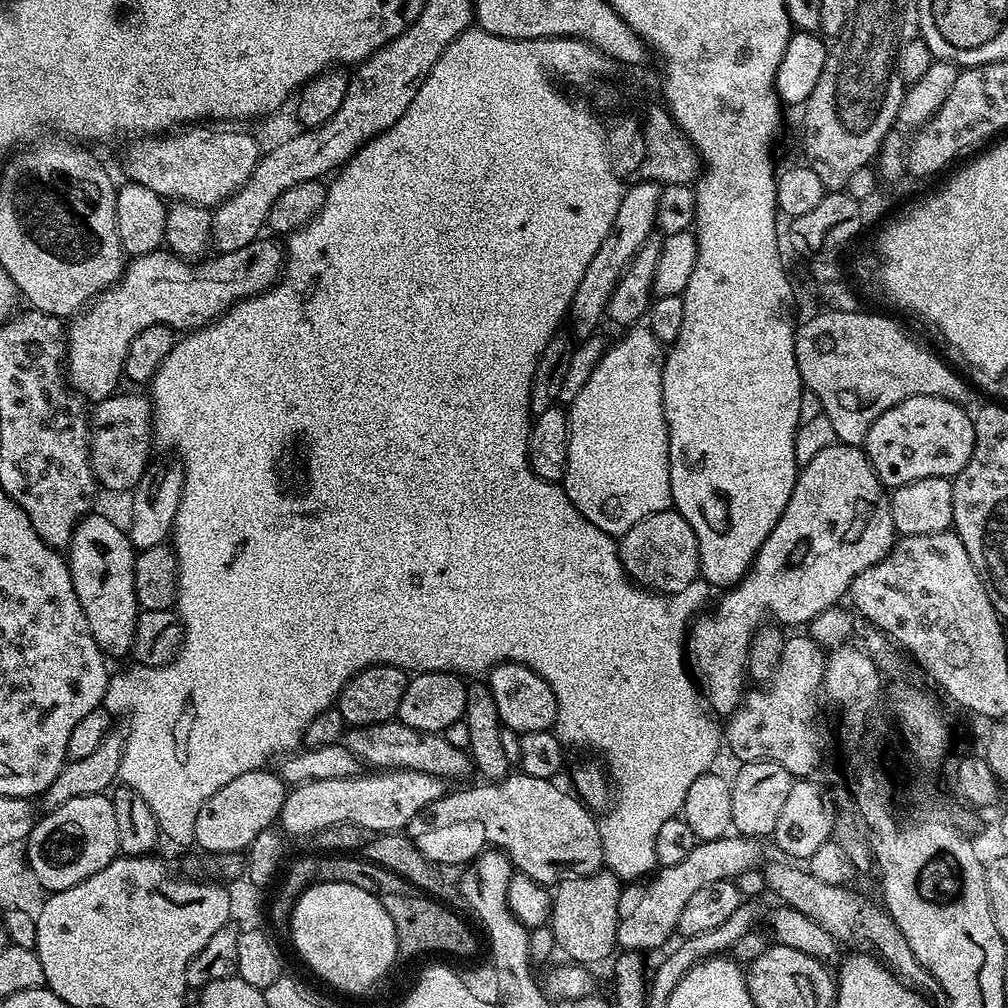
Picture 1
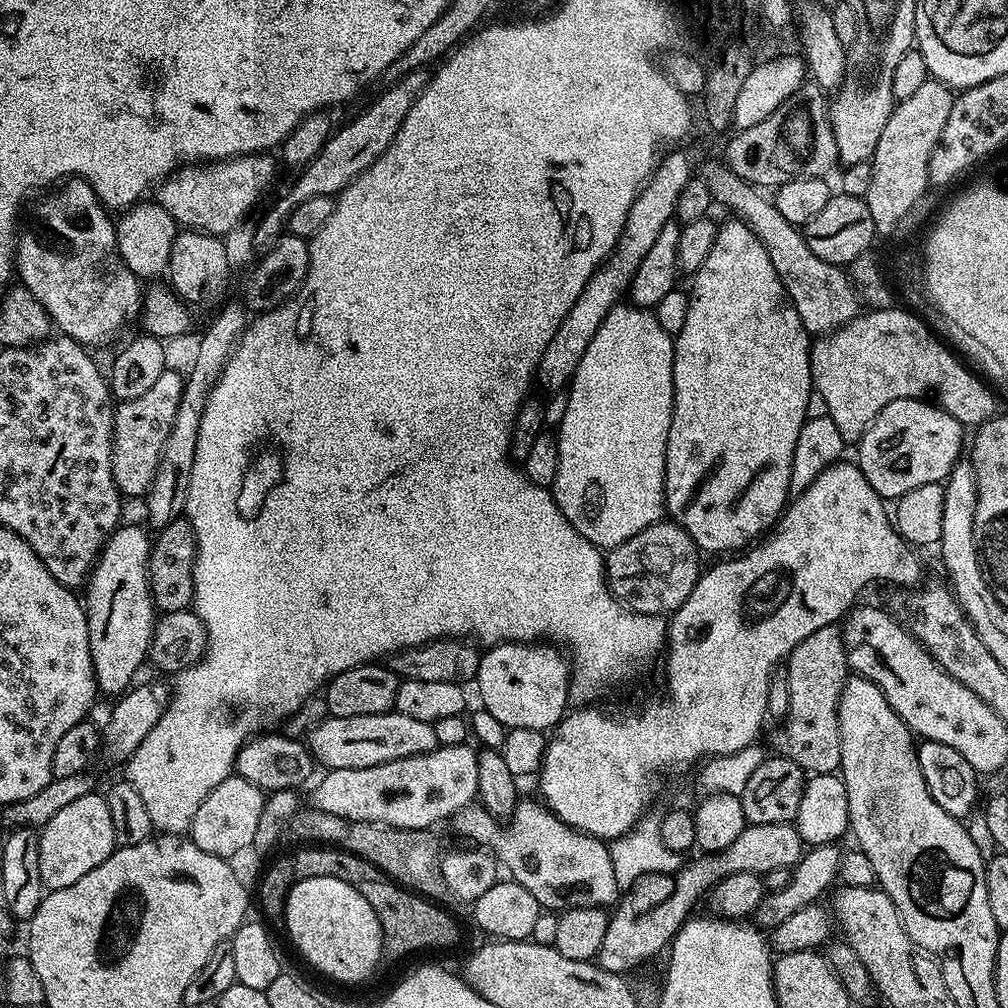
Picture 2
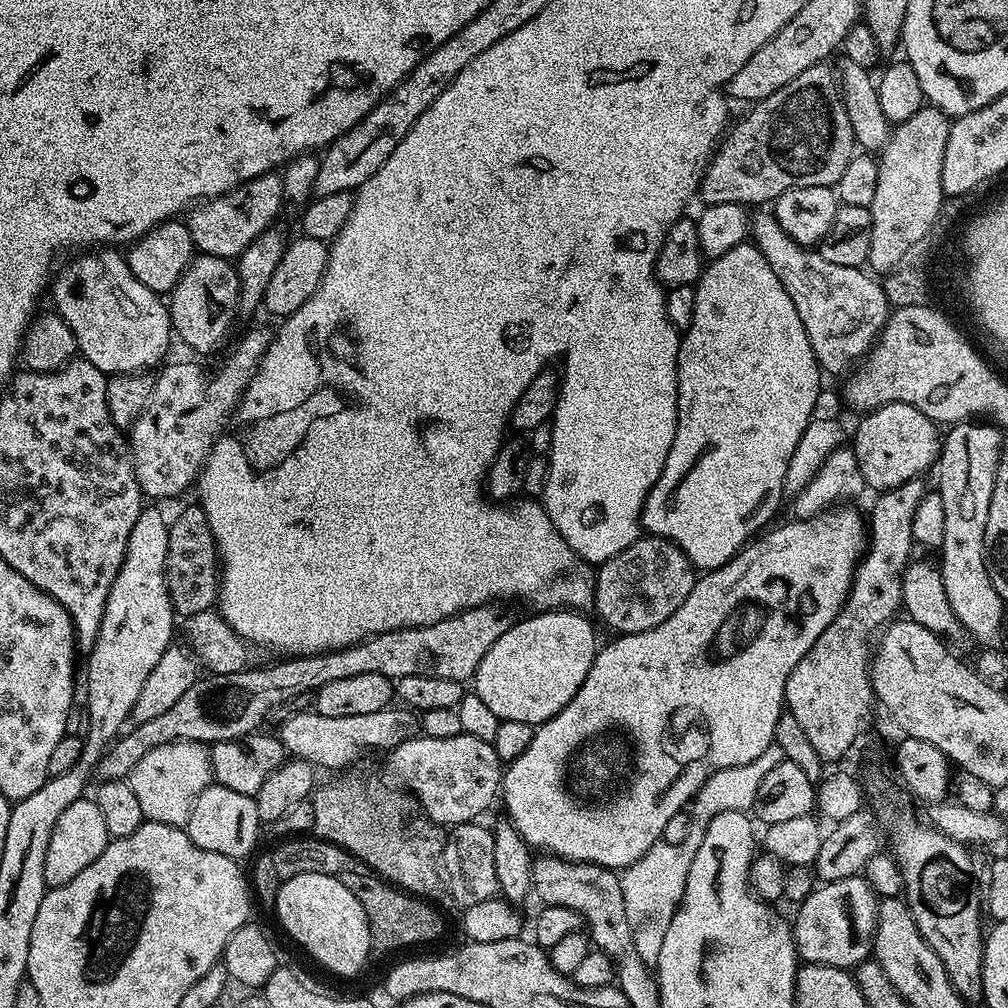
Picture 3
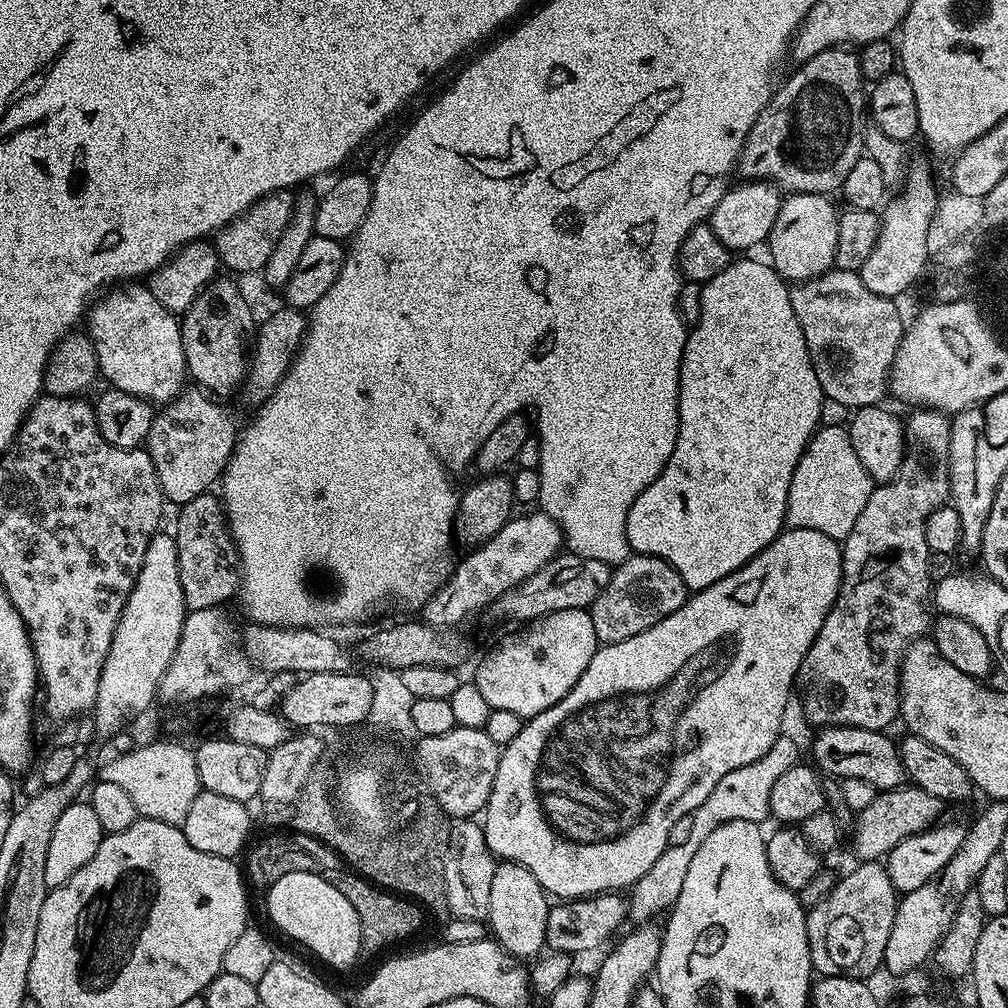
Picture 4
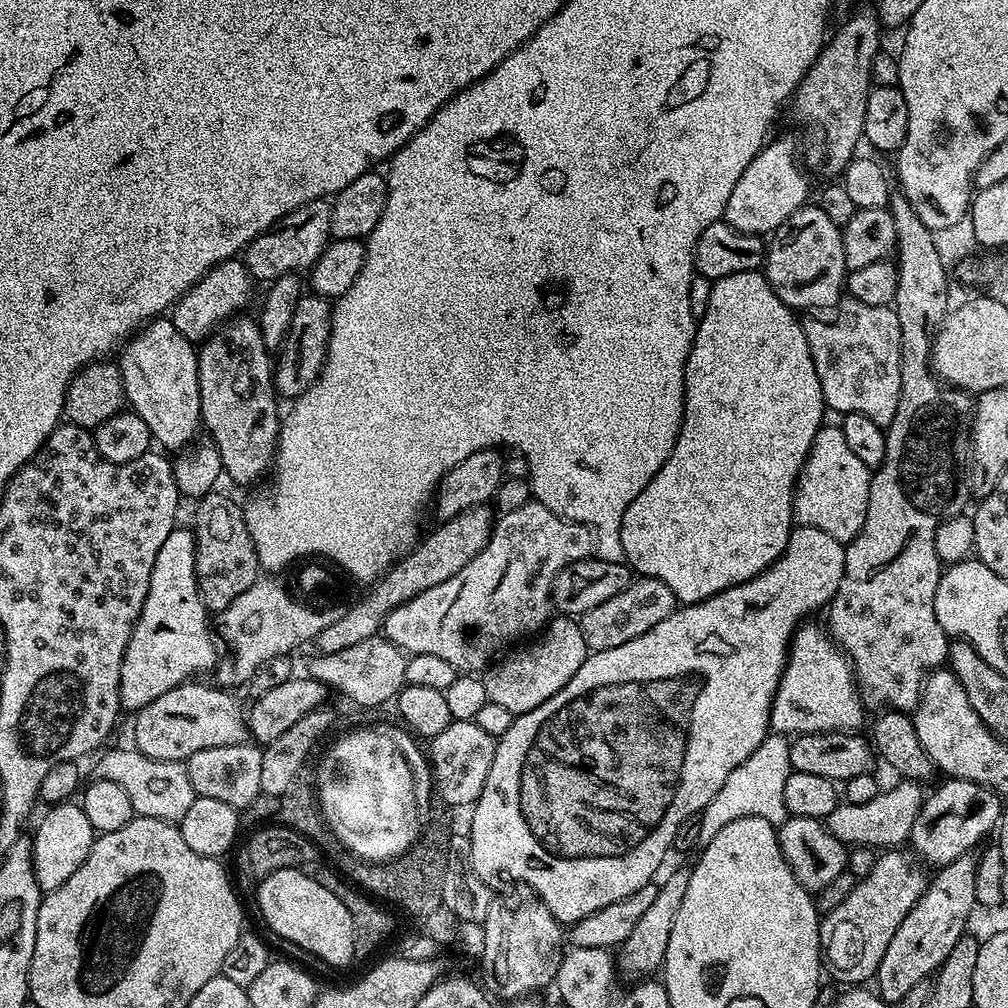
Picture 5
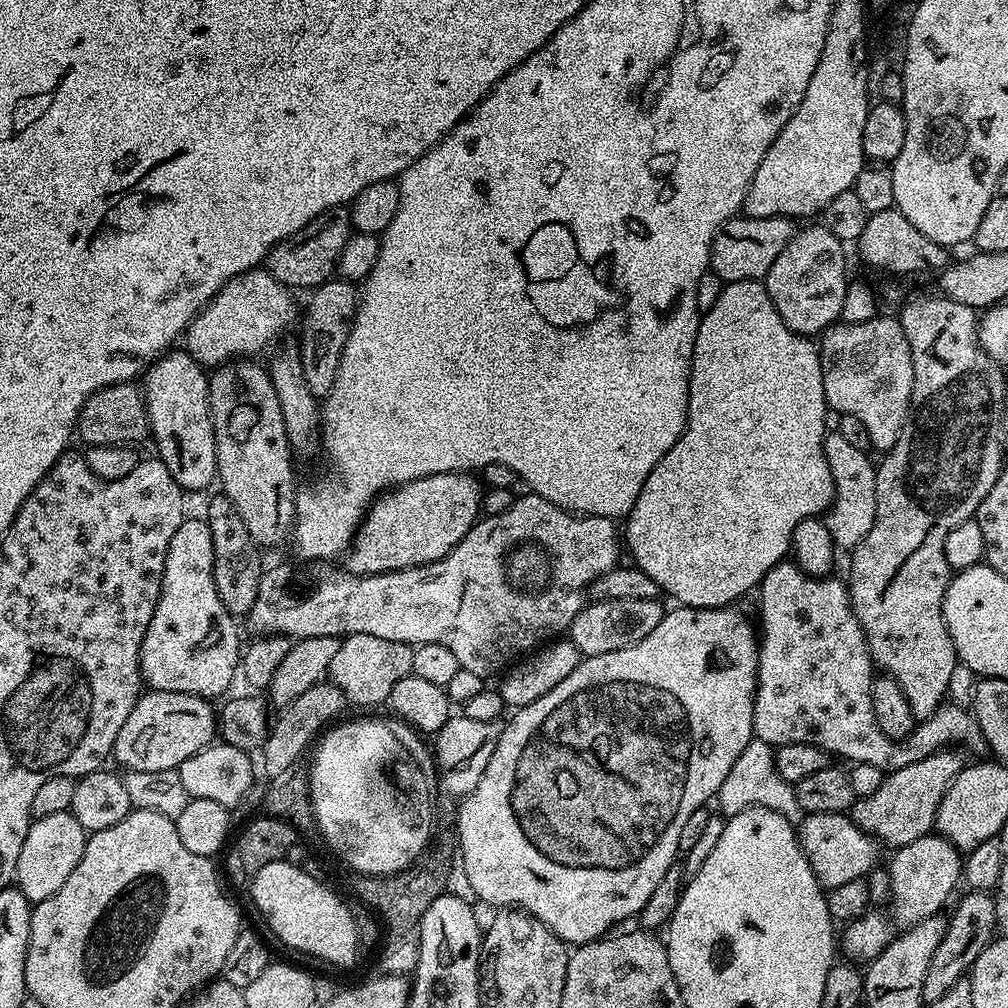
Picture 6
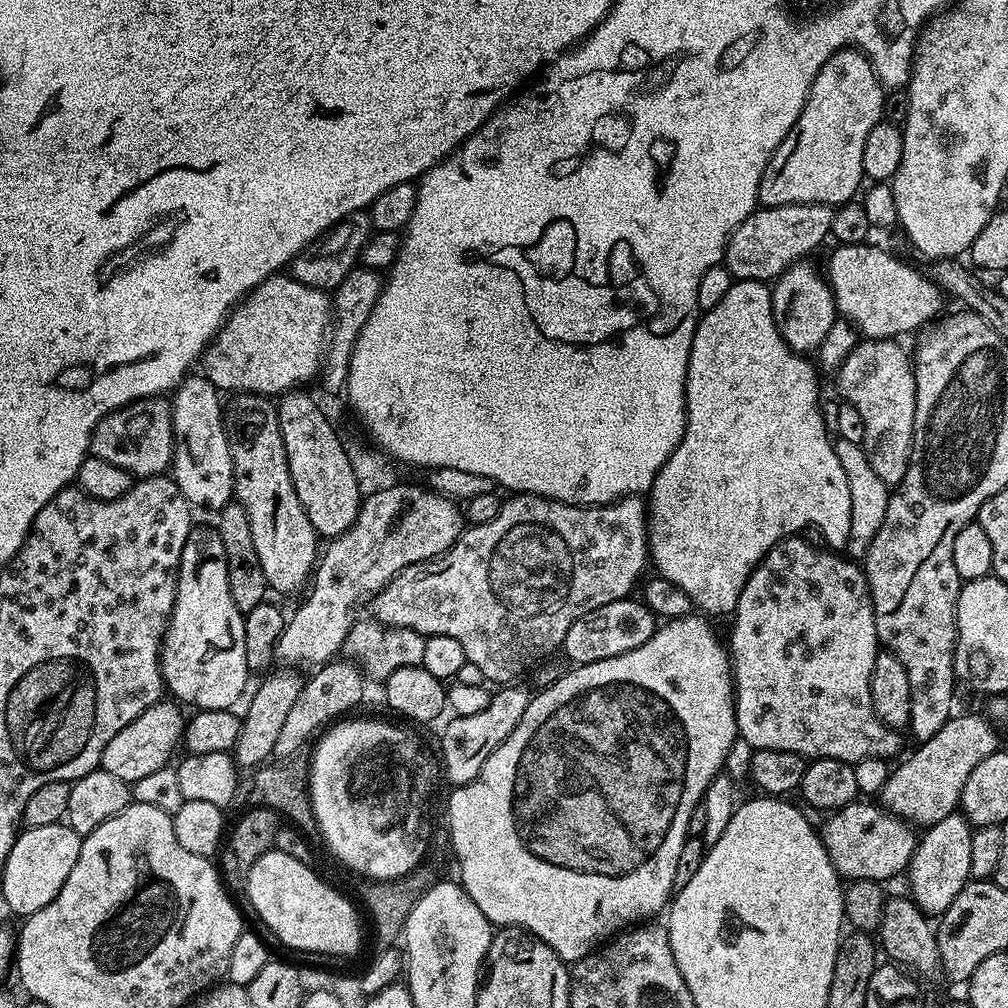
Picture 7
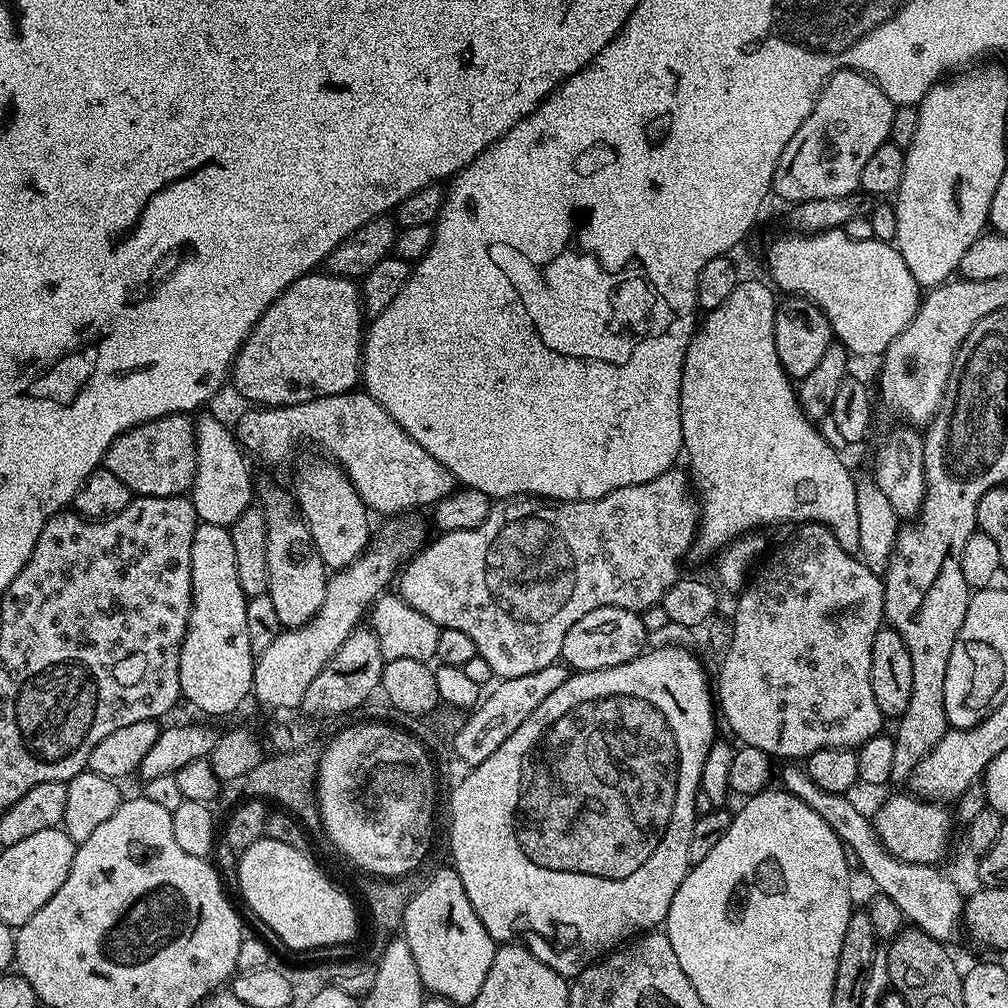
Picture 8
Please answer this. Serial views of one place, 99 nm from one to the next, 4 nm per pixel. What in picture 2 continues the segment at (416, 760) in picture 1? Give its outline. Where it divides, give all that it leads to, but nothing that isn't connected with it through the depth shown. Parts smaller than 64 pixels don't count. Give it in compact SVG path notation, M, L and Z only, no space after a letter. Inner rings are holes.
M395 710L351 718L329 716L310 731L306 742L315 761L319 765L324 764L323 767L328 770L365 769L397 761L398 758L421 756L439 747L432 724Z

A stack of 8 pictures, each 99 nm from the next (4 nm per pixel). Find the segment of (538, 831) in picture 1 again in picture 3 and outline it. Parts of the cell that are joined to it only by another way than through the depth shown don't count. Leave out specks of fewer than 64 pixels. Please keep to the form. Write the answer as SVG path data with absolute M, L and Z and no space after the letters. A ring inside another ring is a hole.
M551 854L541 857L541 860L539 857L532 861L532 886L535 895L540 895L539 903L568 907L580 913L583 923L589 928L591 943L603 955L609 956L618 969L618 987L629 1002L636 1000L634 996L642 998L644 990L660 990L653 971L640 961L636 953L630 922L626 922L626 902L622 899L619 875L613 869L597 864L563 860Z

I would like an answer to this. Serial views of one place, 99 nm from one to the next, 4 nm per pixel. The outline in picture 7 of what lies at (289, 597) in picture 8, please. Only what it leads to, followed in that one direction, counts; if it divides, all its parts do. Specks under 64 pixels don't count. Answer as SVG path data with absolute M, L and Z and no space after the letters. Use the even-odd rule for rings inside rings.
M236 394L231 397L232 405L227 405L226 415L224 418L224 429L230 442L230 458L234 462L234 500L235 503L246 510L246 518L250 518L250 534L254 538L254 550L258 554L258 562L262 562L262 574L266 578L269 589L273 593L281 592L282 595L288 596L291 592L296 592L300 587L309 583L310 577L315 569L318 559L318 537L302 502L298 502L298 494L294 490L294 482L290 478L290 470L286 462L286 446L282 442L282 430L280 429L280 419L276 416L277 405L267 396L253 396L251 394Z

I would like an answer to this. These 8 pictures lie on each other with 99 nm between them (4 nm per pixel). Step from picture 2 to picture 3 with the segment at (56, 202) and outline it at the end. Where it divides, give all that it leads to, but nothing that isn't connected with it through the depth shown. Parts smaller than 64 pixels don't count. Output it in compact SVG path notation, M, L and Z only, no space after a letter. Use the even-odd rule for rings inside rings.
M100 246L95 250L88 250L77 255L80 256L77 260L70 261L61 272L59 269L55 273L50 284L50 296L52 292L52 300L56 303L54 311L56 315L64 319L66 326L70 326L76 339L79 355L83 359L98 366L98 370L106 374L148 372L152 370L152 367L155 369L165 359L163 356L167 354L172 340L174 344L172 315L168 313L167 303L157 293L142 286L142 282L134 278L127 259L116 252L119 251L108 246Z

